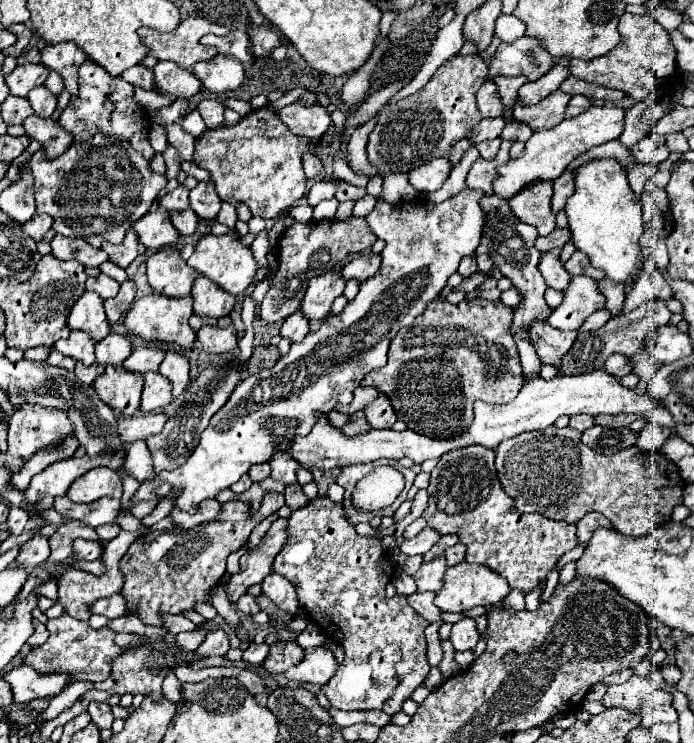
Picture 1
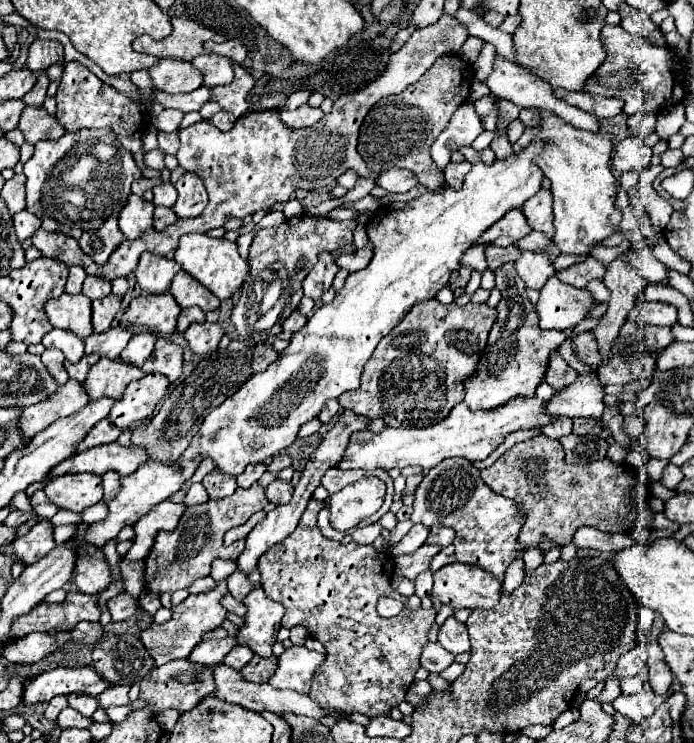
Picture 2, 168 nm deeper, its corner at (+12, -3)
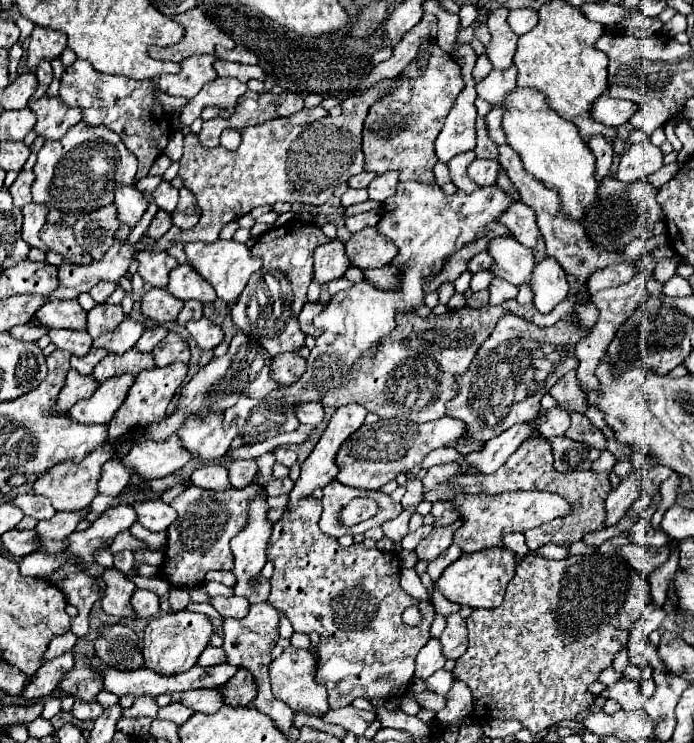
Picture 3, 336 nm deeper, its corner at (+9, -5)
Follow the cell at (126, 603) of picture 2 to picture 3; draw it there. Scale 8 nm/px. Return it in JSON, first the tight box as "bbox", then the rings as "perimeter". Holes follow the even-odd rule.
{"bbox":[131,588,159,618],"perimeter":[[[135,588],[133,598],[131,598],[131,606],[133,606],[135,618],[155,616],[159,612],[159,596],[153,594],[153,592],[149,592],[149,590]]]}

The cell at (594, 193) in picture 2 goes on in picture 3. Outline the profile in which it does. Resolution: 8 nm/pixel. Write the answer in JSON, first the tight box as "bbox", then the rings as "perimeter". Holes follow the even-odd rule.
{"bbox":[503,88,599,222],"perimeter":[[[515,88],[505,100],[503,130],[507,134],[507,142],[521,154],[525,170],[549,188],[557,190],[563,216],[575,222],[583,220],[589,206],[597,200],[599,182],[595,180],[595,156],[579,138],[577,126],[559,118],[537,90]]]}

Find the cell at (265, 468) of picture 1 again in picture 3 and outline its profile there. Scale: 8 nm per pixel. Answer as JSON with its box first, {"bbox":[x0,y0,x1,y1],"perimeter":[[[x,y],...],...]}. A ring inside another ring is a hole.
{"bbox":[229,460,257,488],"perimeter":[[[235,460],[229,468],[229,482],[233,488],[245,488],[257,474],[257,460]]]}

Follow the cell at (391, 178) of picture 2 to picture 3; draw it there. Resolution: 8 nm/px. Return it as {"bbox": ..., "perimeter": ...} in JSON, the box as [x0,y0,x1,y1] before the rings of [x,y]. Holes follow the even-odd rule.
{"bbox":[369,170,399,202],"perimeter":[[[393,170],[393,172],[385,172],[381,176],[377,176],[371,184],[369,184],[369,198],[371,200],[377,200],[377,202],[385,202],[389,196],[395,194],[397,190],[397,184],[399,184],[399,174]]]}

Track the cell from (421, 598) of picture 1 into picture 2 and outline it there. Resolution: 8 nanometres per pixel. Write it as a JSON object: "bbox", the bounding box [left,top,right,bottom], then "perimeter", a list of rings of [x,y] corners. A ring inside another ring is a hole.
{"bbox":[414,572,432,598],"perimeter":[[[422,572],[422,576],[416,578],[414,584],[416,584],[416,596],[418,598],[428,596],[428,592],[432,590],[432,572]]]}

